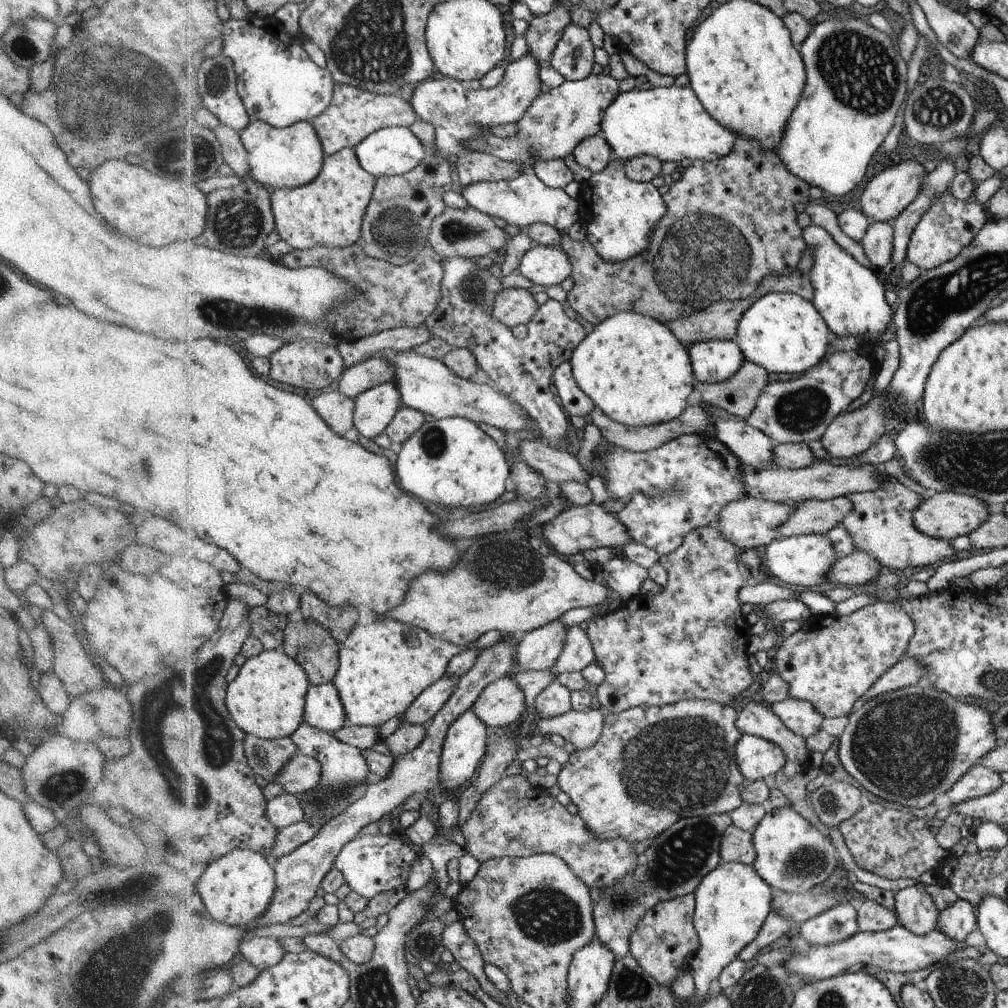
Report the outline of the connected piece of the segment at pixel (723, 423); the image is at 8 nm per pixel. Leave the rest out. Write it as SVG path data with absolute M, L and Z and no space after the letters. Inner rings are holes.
M710 410L715 419L715 438L727 445L743 466L770 469L775 458L775 444L768 435L749 425L745 419Z

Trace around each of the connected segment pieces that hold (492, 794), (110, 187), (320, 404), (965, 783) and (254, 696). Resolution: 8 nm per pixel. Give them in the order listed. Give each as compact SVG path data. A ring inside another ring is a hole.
M522 773L510 777L504 776L490 791L484 793L478 804L463 825L462 832L466 839L465 849L480 863L500 857L527 857L552 853L567 861L575 871L575 875L580 877L589 889L599 888L600 891L614 887L639 864L640 855L632 849L632 842L624 837L608 840L595 837L580 815L571 814L556 797L550 795L548 790L531 785Z
M118 158L101 164L92 174L90 190L100 216L118 232L142 244L168 246L178 240L196 240L206 232L209 195L198 183L167 179Z
M337 385L314 398L312 403L336 432L342 436L354 434L357 401L346 396Z
M976 764L960 778L950 791L946 792L951 806L974 797L993 793L1000 788L1000 785L1004 784L1000 774L987 766Z
M283 648L265 649L249 659L240 669L237 679L230 684L227 705L234 720L248 735L256 735L266 740L292 737L307 722L307 698L311 685L308 671L299 660L290 656Z

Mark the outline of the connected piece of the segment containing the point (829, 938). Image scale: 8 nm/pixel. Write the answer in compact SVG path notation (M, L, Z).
M844 902L798 924L793 934L800 934L808 946L818 946L842 943L859 931L858 912Z

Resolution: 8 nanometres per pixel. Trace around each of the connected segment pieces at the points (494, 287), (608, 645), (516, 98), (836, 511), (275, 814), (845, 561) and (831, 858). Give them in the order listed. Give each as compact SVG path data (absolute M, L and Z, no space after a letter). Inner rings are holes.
M456 257L443 259L442 298L438 306L432 311L425 327L432 331L433 336L446 340L454 349L468 348L477 358L477 363L486 371L488 378L494 382L496 388L515 401L518 401L536 420L543 430L542 442L551 447L566 448L566 414L562 406L556 402L556 396L550 388L553 384L553 374L556 367L569 360L576 345L587 335L582 324L566 316L566 304L554 299L548 299L540 305L530 323L527 324L527 335L524 338L513 338L511 328L493 317L495 296L502 288L502 278L494 276L489 268L479 268L474 258Z
M714 524L692 531L683 540L680 548L671 552L668 556L660 557L659 562L668 574L668 582L660 594L648 596L640 593L637 597L631 598L627 603L622 604L619 610L596 617L589 622L585 631L592 645L596 664L605 672L605 679L597 686L596 691L596 698L598 698L602 709L608 714L619 713L635 706L669 705L682 699L700 699L714 701L723 705L733 705L736 701L740 701L745 690L752 688L752 684L757 681L756 684L760 685L763 682L765 676L752 678L752 656L748 654L748 652L752 652L753 625L748 623L748 616L744 614L744 604L740 602L740 592L744 592L744 586L751 582L752 576L745 565L739 562L742 551L744 550L732 544L732 541L725 539L720 529Z
M524 54L510 61L498 86L493 89L473 90L466 83L450 77L438 75L424 81L414 90L411 103L417 113L435 128L436 153L445 158L445 154L454 154L464 158L468 151L462 146L464 140L473 136L486 135L482 126L517 123L527 114L528 108L542 94L542 65L532 54Z
M836 497L827 501L807 500L794 503L795 511L778 527L777 538L826 534L853 510L853 502L848 497Z
M288 792L271 799L267 811L272 822L280 829L305 820L305 810L299 795Z
M858 549L852 554L838 558L827 582L844 586L862 586L877 578L882 570L882 563L873 554Z
M791 806L765 813L754 832L757 855L753 866L773 891L808 893L813 886L828 880L838 866L836 848L830 844L830 839Z

